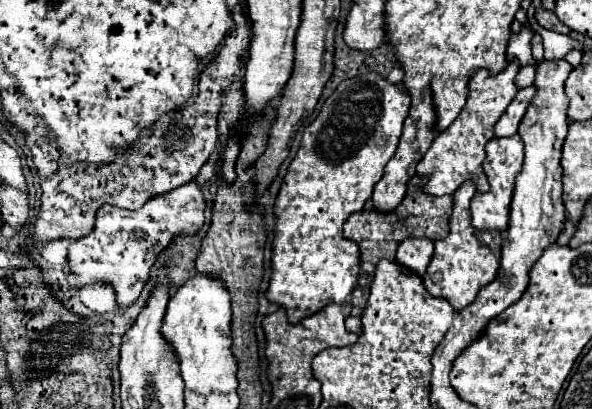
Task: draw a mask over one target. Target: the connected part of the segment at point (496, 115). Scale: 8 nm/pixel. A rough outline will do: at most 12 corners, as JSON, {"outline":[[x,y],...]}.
{"outline":[[518,58],[476,74],[460,116],[434,138],[424,192],[488,190],[486,142],[516,98]]}

